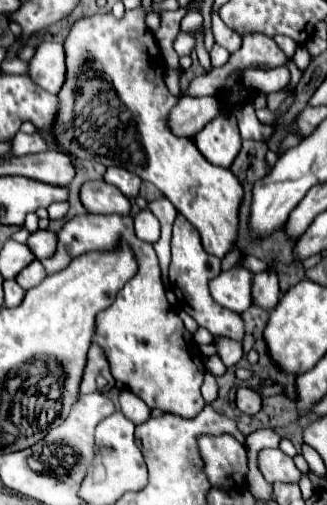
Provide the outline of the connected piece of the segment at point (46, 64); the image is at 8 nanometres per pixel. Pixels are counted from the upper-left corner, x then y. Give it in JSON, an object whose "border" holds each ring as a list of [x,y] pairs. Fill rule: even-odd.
{"border":[[[43,41],[37,45],[35,55],[29,61],[27,75],[39,87],[49,93],[57,93],[65,79],[65,53],[61,43]]]}

